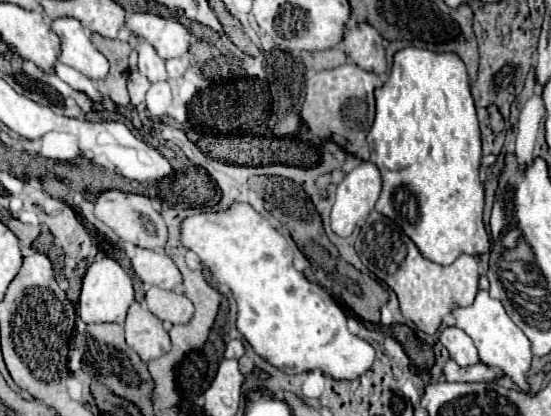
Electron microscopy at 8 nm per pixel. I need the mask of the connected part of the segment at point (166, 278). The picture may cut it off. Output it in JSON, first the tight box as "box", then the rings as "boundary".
{"box":[132,248,182,290],"boundary":[[[136,248],[136,254],[132,258],[132,270],[144,284],[160,286],[164,290],[174,290],[182,282],[176,264],[162,250]]]}

